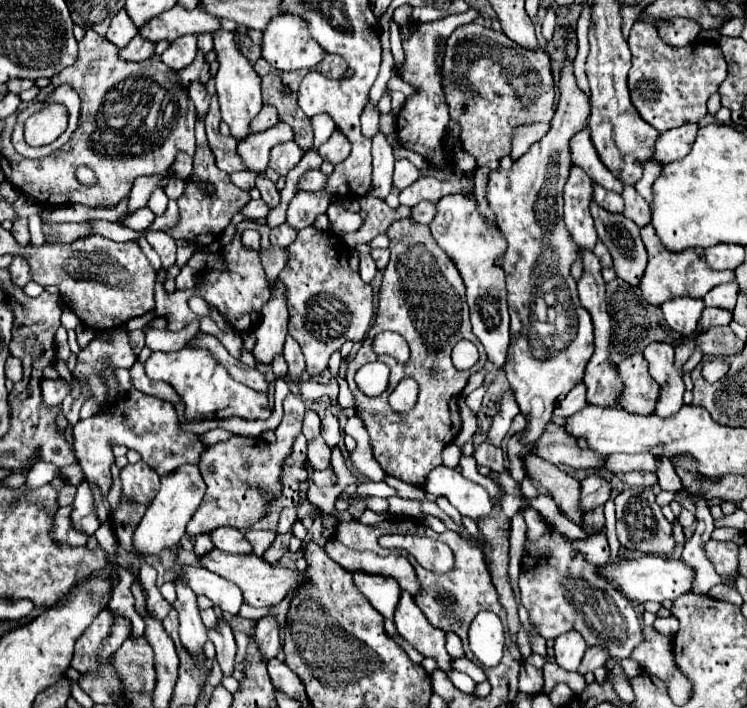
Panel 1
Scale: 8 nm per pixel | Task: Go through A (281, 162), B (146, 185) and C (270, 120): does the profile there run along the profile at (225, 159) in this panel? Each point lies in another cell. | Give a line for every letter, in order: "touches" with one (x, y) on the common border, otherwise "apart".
A: apart
B: apart
C: apart

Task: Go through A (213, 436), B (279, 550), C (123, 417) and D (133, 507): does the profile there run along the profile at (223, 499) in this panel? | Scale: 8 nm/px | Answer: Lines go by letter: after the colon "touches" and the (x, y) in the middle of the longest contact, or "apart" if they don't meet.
A: touches (219, 440)
B: apart
C: touches (200, 455)
D: apart

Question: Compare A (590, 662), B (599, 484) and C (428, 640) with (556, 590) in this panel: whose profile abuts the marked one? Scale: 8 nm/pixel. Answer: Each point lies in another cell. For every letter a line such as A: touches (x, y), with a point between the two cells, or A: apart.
A: touches (602, 646)
B: apart
C: apart

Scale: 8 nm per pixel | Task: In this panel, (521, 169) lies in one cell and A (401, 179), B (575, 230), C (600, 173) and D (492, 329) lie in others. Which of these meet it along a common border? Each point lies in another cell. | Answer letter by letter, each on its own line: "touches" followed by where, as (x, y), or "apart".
A: apart
B: touches (562, 213)
C: touches (569, 142)
D: touches (506, 289)

